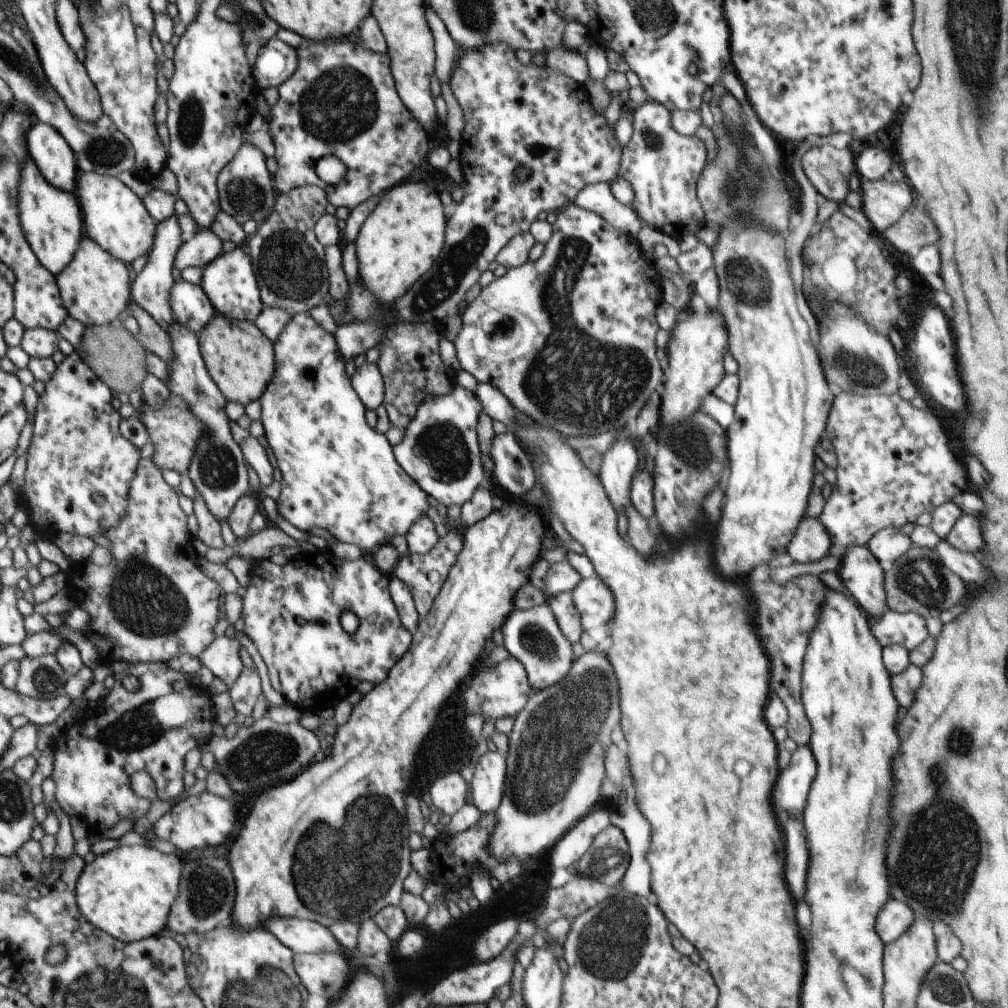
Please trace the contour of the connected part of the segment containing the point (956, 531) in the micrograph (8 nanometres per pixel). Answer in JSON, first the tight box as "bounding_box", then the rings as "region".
{"bounding_box":[944,514,986,552],"region":[[[966,514],[956,521],[944,540],[951,547],[958,548],[962,552],[982,552],[986,548],[980,522],[974,516],[966,516]]]}

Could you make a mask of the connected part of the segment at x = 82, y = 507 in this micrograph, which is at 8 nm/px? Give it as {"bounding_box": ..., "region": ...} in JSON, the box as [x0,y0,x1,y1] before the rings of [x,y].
{"bounding_box":[22,351,141,539],"region":[[[73,351],[70,355],[65,356],[64,360],[57,366],[52,378],[45,384],[44,394],[38,397],[34,412],[33,436],[29,449],[25,454],[27,465],[24,475],[24,489],[22,491],[25,510],[30,520],[30,532],[35,532],[37,537],[48,539],[51,539],[58,533],[68,533],[92,539],[94,536],[104,536],[104,534],[119,525],[127,513],[130,485],[141,457],[140,448],[128,442],[123,436],[120,436],[120,438],[118,436],[120,436],[120,430],[118,430],[118,412],[112,408],[112,392],[110,392],[108,384],[98,378],[98,374],[86,363],[86,360],[82,358],[78,351]]]}

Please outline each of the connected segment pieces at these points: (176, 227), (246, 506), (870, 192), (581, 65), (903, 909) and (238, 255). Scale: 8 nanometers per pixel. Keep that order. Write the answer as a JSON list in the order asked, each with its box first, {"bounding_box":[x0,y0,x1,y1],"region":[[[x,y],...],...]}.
[{"bounding_box":[131,214,184,331],"region":[[[176,214],[165,221],[157,223],[153,249],[147,256],[147,263],[139,274],[132,275],[131,300],[140,309],[145,310],[160,325],[162,330],[168,331],[173,324],[174,317],[169,303],[172,285],[175,283],[172,270],[175,265],[175,254],[184,242],[181,237],[181,228]]]},{"bounding_box":[227,491,261,541],"region":[[[253,491],[246,493],[238,499],[237,504],[234,505],[232,512],[229,514],[227,522],[238,540],[243,541],[252,536],[250,521],[261,510],[260,499],[261,495]]]},{"bounding_box":[862,180,912,233],"region":[[[862,180],[863,212],[872,222],[874,230],[883,233],[890,228],[912,205],[912,192],[902,182]]]},{"bounding_box":[546,45,588,83],"region":[[[560,45],[547,52],[546,65],[555,71],[563,72],[576,82],[584,83],[588,76],[588,64],[583,51],[565,49]]]},{"bounding_box":[878,900,916,944],"region":[[[890,900],[878,914],[878,936],[884,944],[890,944],[901,938],[914,924],[916,914],[905,902]]]},{"bounding_box":[199,246,264,323],"region":[[[239,246],[231,252],[222,252],[209,262],[204,267],[199,285],[210,299],[217,314],[225,315],[226,318],[254,323],[264,308],[252,259]]]}]

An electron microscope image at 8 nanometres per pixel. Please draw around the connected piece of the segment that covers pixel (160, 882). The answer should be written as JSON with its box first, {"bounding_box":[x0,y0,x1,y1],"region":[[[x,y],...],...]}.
{"bounding_box":[75,845,183,943],"region":[[[144,845],[119,846],[97,856],[94,861],[84,867],[78,879],[75,888],[78,908],[96,928],[125,943],[141,941],[158,933],[166,933],[168,914],[178,896],[180,874],[183,869],[178,856],[181,855],[162,853],[153,846]]]}

